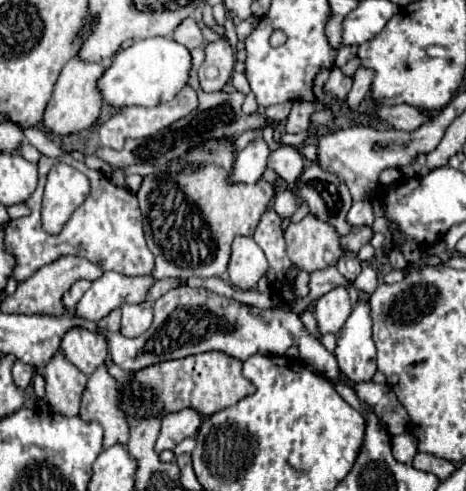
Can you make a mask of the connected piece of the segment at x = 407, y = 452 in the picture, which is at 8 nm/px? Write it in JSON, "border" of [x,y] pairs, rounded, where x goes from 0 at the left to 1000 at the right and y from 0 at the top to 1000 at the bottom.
{"border":[[[865,880],[865,884],[848,888],[839,908],[843,908],[843,929],[869,945],[878,945],[886,937],[886,929],[895,925],[895,892],[882,880]]]}

